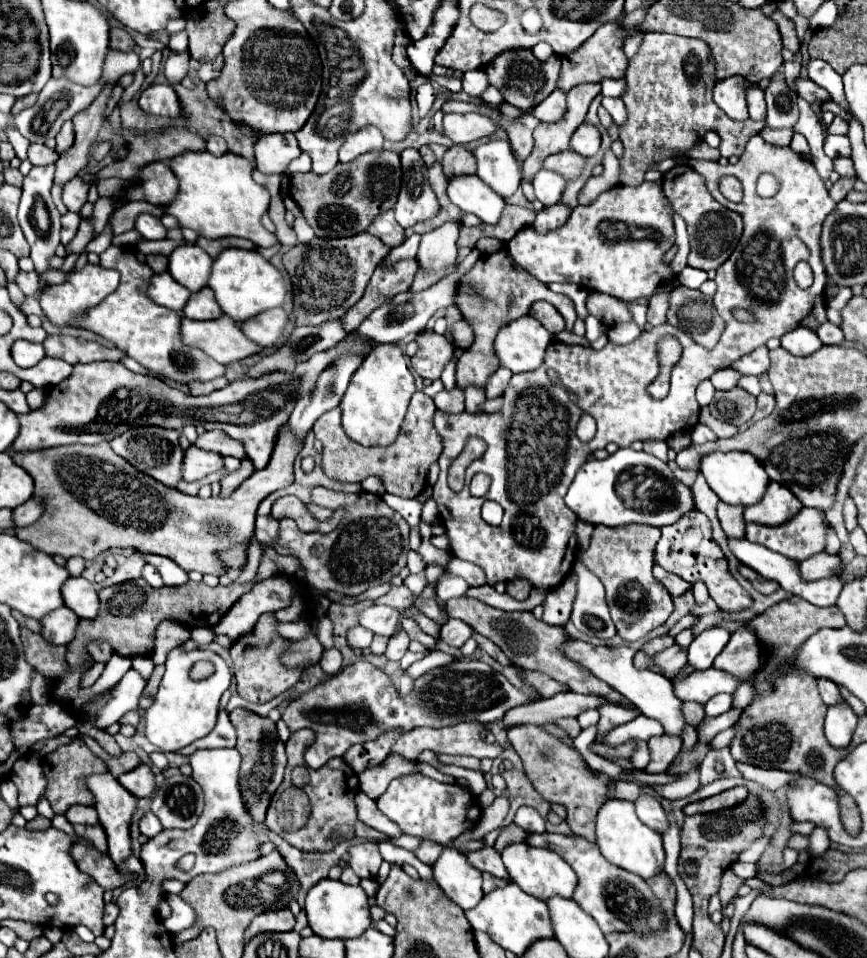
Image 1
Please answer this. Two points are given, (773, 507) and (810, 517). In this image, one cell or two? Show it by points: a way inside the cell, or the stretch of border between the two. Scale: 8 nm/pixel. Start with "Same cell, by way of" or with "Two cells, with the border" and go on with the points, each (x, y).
Two cells, with the border (745, 523), (756, 523), (763, 524), (764, 526), (776, 527), (777, 525), (785, 524), (788, 520), (793, 519), (793, 517), (803, 507)

